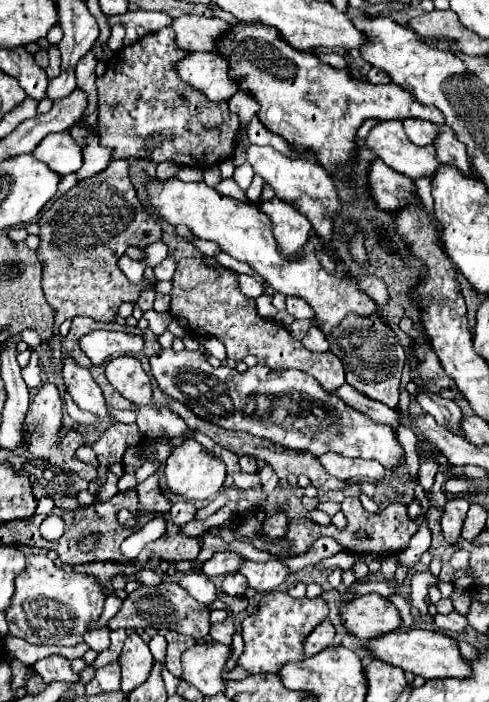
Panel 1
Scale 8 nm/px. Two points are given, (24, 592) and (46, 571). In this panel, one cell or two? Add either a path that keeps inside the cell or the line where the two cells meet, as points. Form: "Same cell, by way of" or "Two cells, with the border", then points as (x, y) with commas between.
Same cell, by way of (33, 582)

